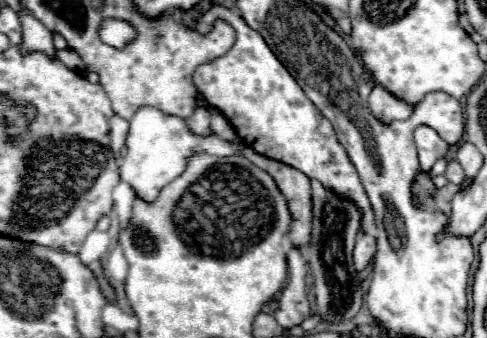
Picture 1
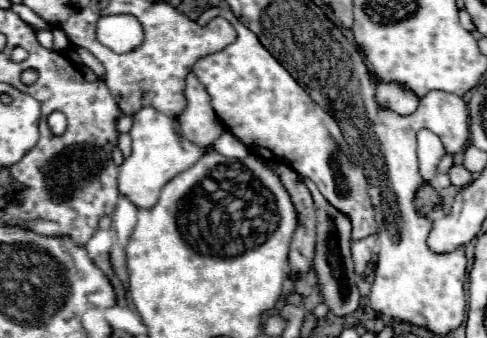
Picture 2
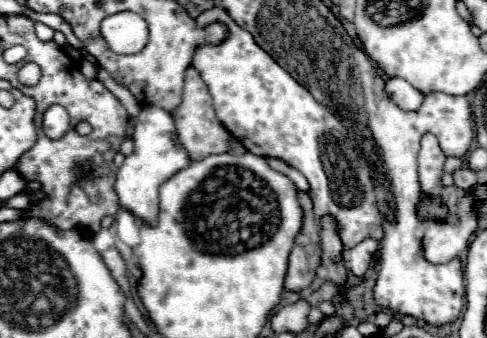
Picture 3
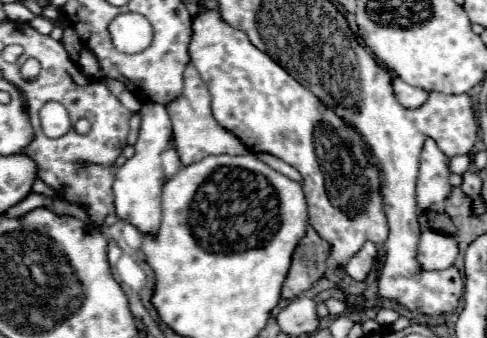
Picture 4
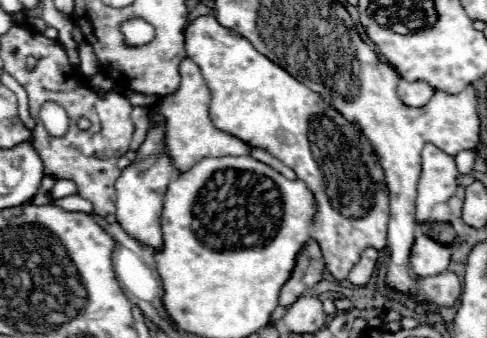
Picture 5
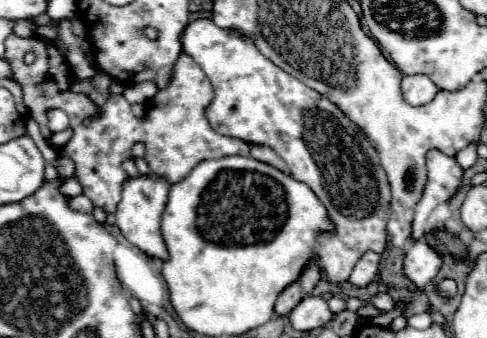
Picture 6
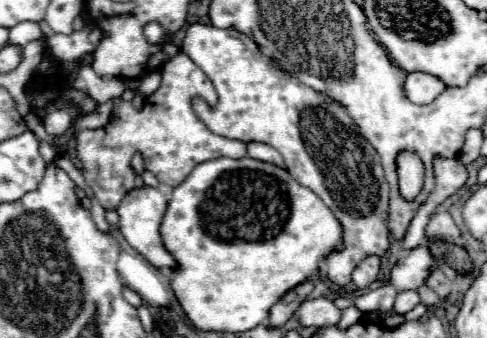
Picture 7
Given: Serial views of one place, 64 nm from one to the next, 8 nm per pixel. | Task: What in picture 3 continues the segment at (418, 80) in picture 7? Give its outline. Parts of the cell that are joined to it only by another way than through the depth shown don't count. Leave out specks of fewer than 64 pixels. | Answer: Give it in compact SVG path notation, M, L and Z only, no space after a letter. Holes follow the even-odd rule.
M388 78L386 92L402 110L418 110L424 102L424 94L416 92L416 88L412 88L406 80L400 78Z

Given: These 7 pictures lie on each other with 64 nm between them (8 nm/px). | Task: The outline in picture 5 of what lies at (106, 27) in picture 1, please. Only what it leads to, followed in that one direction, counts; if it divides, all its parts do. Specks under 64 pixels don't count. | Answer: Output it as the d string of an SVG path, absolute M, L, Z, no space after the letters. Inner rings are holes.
M128 20L126 22L126 40L128 44L144 44L148 42L148 36L152 40L154 30L144 20Z

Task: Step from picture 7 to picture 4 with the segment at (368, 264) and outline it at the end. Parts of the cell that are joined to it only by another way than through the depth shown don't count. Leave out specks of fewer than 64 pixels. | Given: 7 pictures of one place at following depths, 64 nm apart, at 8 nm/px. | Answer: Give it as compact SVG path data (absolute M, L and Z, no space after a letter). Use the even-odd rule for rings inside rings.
M366 242L366 244L362 246L362 250L348 260L348 264L346 264L348 276L352 276L356 282L364 282L366 276L368 276L368 272L370 272L372 266L374 266L376 254L378 254L376 244Z

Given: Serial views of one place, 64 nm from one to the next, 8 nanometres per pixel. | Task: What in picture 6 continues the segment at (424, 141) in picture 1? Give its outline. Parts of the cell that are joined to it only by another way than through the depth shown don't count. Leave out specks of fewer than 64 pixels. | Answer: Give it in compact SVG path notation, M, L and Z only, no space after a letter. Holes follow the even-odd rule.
M430 150L426 160L428 160L428 184L424 188L422 200L416 206L416 216L412 222L412 240L420 240L426 236L430 212L438 204L448 202L462 186L464 170L456 162L456 158L446 156L440 150Z

